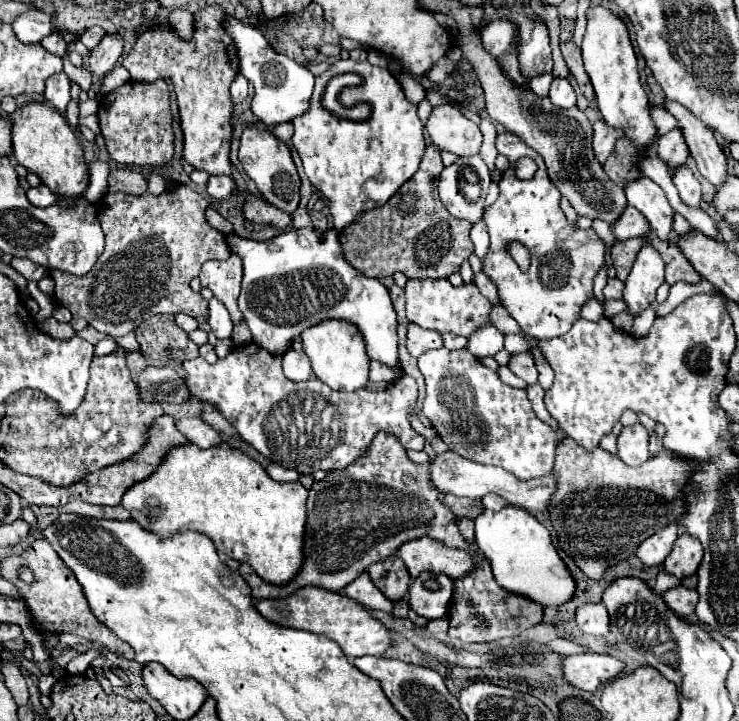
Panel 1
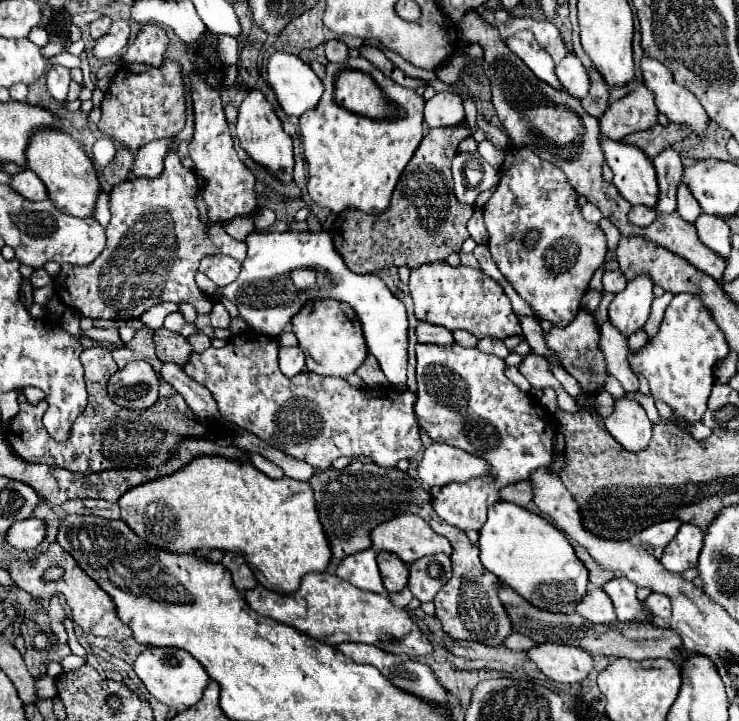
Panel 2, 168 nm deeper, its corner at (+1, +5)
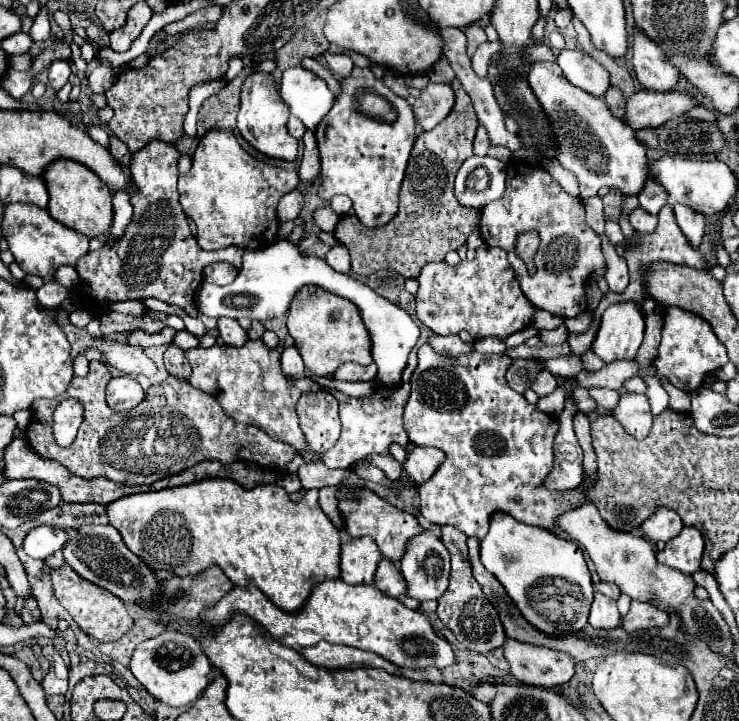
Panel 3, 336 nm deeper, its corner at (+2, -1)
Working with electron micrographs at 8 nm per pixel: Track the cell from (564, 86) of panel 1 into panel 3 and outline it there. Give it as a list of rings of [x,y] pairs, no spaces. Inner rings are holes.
[[[562,49],[558,65],[572,85],[584,89],[590,95],[604,97],[604,91],[610,87],[610,73],[580,49]]]

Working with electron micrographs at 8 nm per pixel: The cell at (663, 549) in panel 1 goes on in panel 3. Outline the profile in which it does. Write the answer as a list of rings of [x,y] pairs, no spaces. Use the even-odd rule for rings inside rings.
[[[660,507],[660,511],[654,511],[652,517],[648,517],[642,525],[642,533],[644,537],[648,537],[650,541],[670,541],[672,537],[676,537],[682,531],[684,523],[680,519],[680,515],[676,515],[676,511],[670,511],[668,507]]]

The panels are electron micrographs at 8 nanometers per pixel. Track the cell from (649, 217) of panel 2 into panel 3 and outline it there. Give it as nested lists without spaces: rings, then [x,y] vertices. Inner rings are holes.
[[[638,207],[638,209],[630,215],[630,223],[632,223],[632,227],[634,227],[640,235],[652,233],[652,231],[656,229],[656,217],[648,215],[642,207]]]

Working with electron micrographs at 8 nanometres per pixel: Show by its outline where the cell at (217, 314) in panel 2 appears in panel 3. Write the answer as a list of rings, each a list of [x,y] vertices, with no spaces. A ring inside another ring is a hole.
[[[228,317],[218,319],[218,331],[220,331],[220,337],[226,341],[226,345],[242,347],[248,341],[248,333],[240,327],[236,319],[228,319]]]

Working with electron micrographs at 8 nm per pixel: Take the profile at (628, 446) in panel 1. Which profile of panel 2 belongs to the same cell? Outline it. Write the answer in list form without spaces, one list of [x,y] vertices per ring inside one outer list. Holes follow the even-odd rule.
[[[625,397],[615,401],[615,411],[605,419],[605,429],[621,447],[625,447],[625,451],[639,453],[649,445],[653,425],[645,409],[637,401]]]

